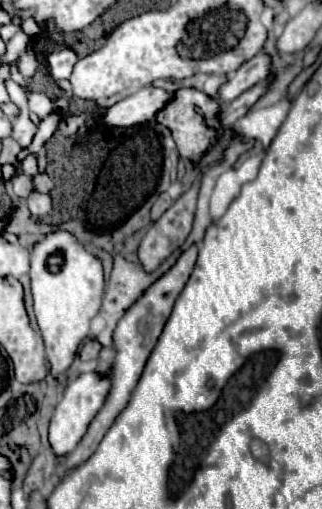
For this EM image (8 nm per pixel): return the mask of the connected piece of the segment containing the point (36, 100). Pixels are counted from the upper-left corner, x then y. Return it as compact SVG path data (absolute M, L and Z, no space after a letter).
M30 94L28 96L28 108L30 108L30 112L38 114L40 120L46 118L54 110L54 106L46 94Z

